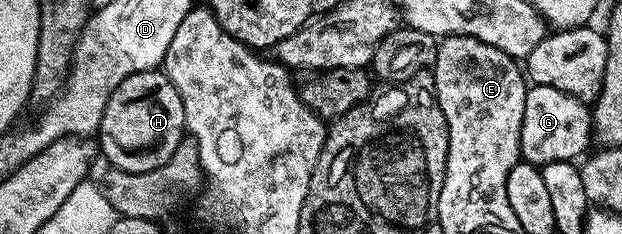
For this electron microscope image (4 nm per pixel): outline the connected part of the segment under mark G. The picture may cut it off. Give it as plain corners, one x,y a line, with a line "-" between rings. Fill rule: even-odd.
550,85
529,86
520,130
520,159
523,162
543,165
550,162
576,161
593,143
592,111
589,104

